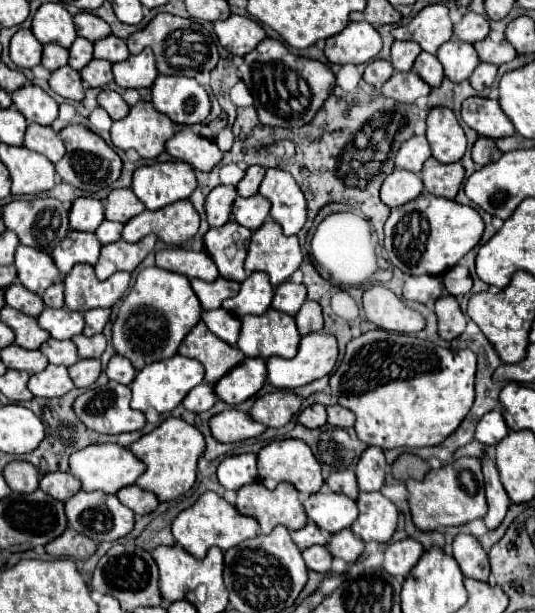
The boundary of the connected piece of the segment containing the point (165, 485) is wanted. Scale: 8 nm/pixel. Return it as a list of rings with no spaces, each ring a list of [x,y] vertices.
[[[167,418],[153,432],[141,436],[129,448],[133,450],[135,456],[139,456],[139,460],[147,464],[147,470],[139,476],[137,484],[145,490],[155,492],[161,502],[167,502],[185,494],[195,484],[197,460],[205,450],[205,438],[195,426],[187,424],[185,420]]]

